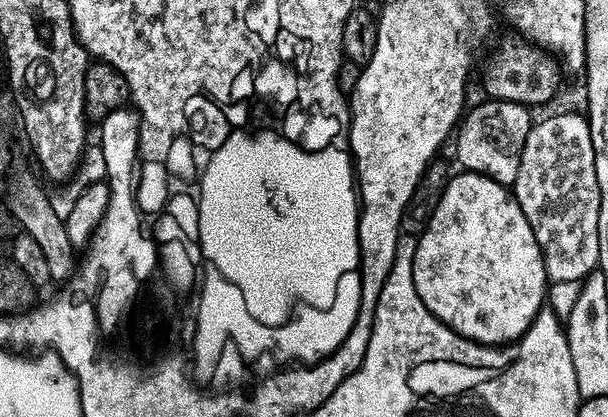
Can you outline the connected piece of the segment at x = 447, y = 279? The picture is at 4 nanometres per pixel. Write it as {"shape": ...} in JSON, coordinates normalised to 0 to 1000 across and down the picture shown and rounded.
{"shape":[[[763,408],[740,420],[737,441],[717,472],[712,511],[706,518],[706,530],[699,537],[699,549],[686,566],[686,597],[679,612],[679,655],[683,657],[683,695],[689,695],[689,715],[696,715],[696,729],[742,791],[748,791],[755,803],[780,815],[789,825],[808,825],[813,830],[829,830],[852,815],[862,796],[877,779],[878,763],[893,743],[890,729],[896,719],[896,621],[890,607],[887,580],[880,571],[880,552],[873,552],[873,532],[867,532],[867,513],[854,494],[849,470],[832,444],[814,436],[808,427],[791,422],[785,412],[768,412]]]}

